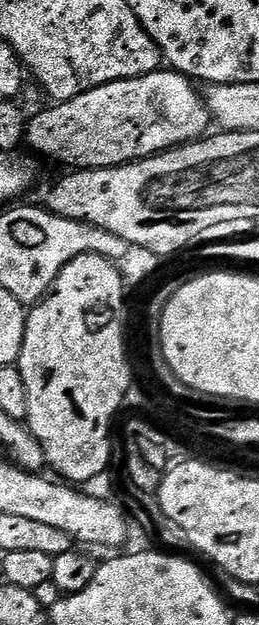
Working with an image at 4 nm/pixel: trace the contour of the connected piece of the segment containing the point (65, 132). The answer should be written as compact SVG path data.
M170 69L150 71L136 79L118 79L100 87L89 89L64 103L47 105L44 111L28 118L25 123L25 143L39 155L52 159L55 163L64 163L67 169L78 169L86 173L89 169L119 167L122 163L134 163L137 159L147 159L160 151L169 151L172 147L187 145L200 138L209 124L207 107L196 84L187 76Z

